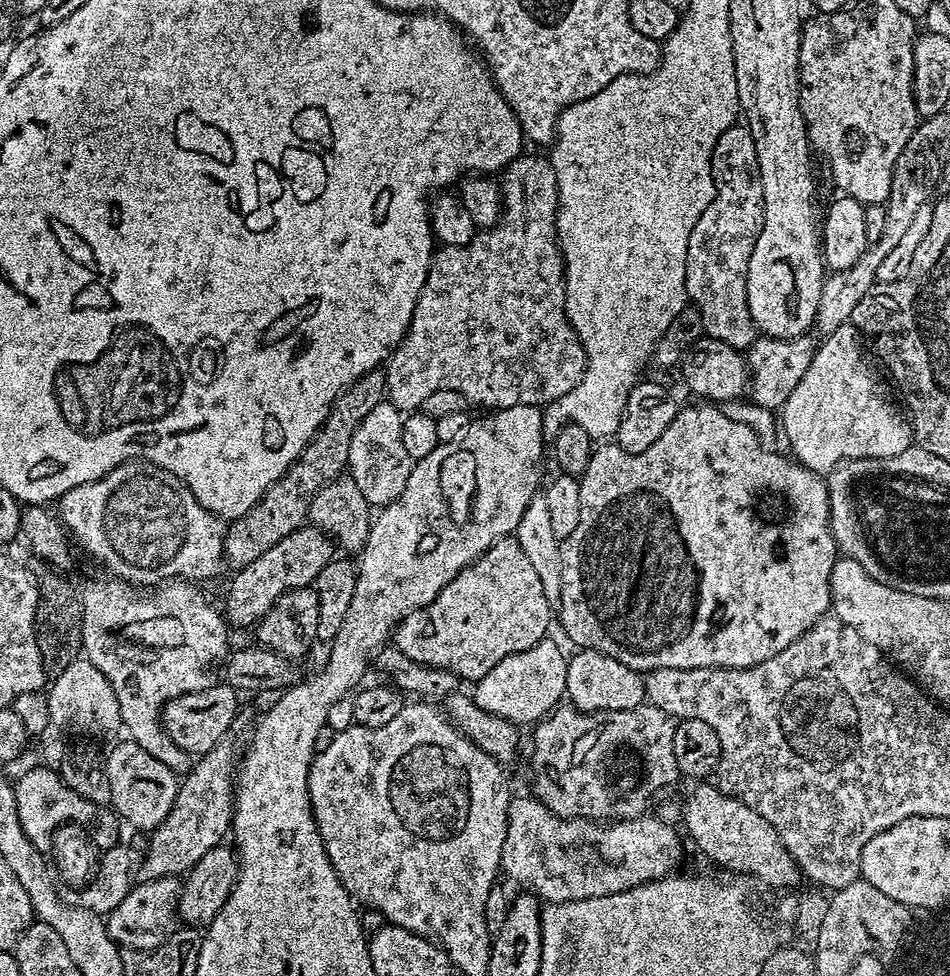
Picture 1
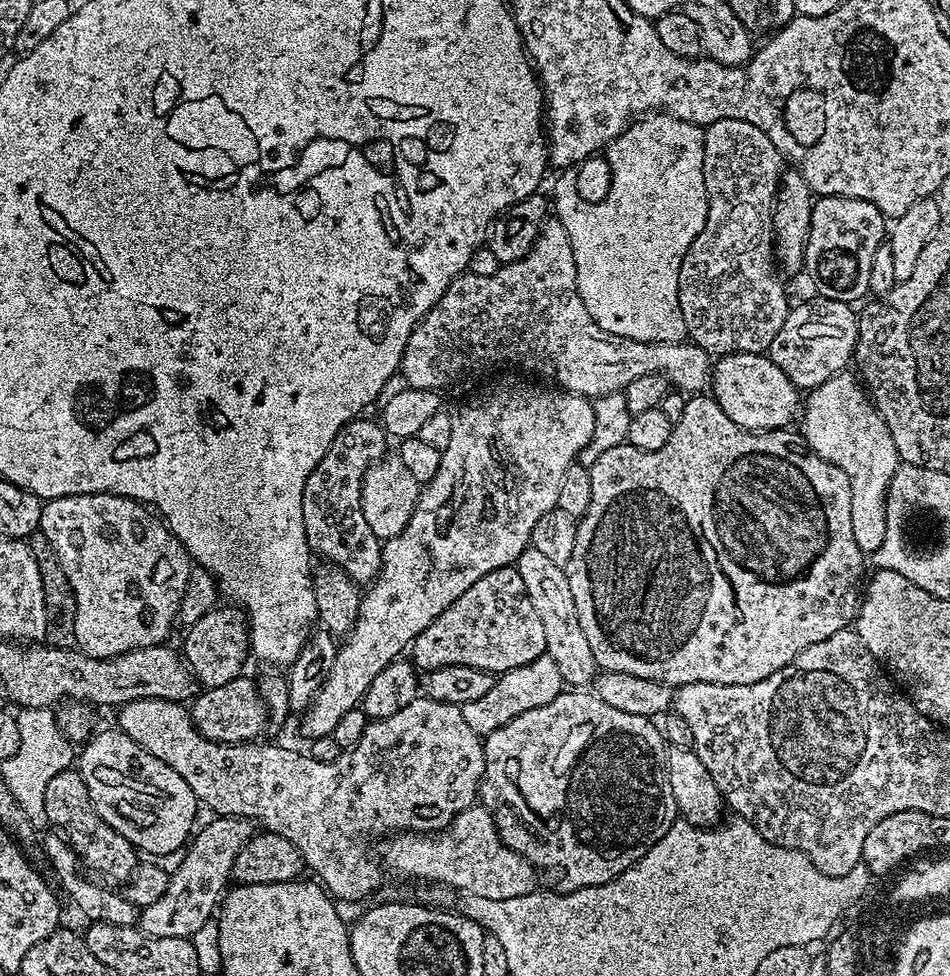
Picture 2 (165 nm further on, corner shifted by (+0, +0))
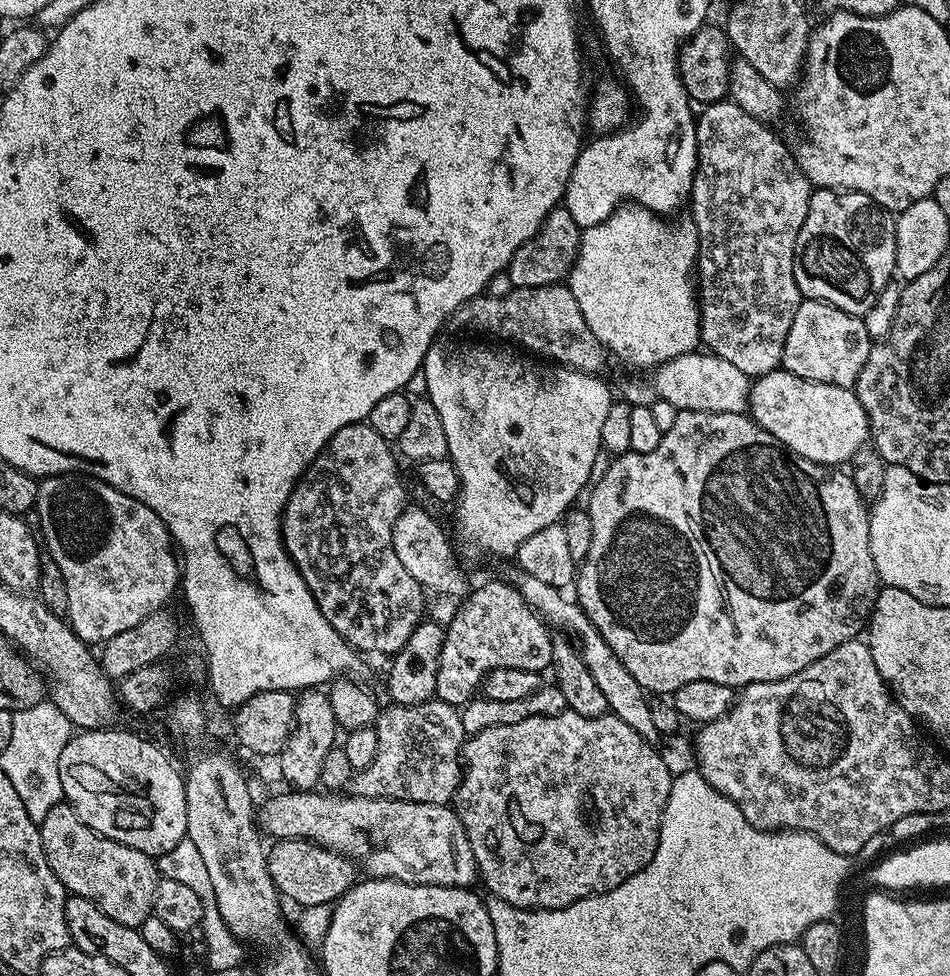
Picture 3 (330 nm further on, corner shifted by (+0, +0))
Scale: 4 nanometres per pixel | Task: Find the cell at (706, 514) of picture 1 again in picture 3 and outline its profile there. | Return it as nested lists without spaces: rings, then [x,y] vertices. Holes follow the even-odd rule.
[[[677,411],[670,430],[664,432],[662,442],[658,442],[658,447],[650,450],[650,454],[626,452],[611,463],[587,493],[586,511],[590,522],[594,522],[594,539],[590,541],[590,554],[586,554],[579,565],[574,596],[610,650],[626,670],[634,674],[634,682],[644,687],[645,692],[674,694],[686,686],[686,682],[699,680],[722,682],[722,686],[737,690],[758,682],[774,682],[798,674],[806,666],[818,662],[818,658],[830,654],[830,650],[857,639],[865,631],[882,585],[870,554],[870,508],[849,473],[847,476],[844,470],[833,470],[794,454],[778,442],[778,438],[755,424],[751,415],[742,412]]]

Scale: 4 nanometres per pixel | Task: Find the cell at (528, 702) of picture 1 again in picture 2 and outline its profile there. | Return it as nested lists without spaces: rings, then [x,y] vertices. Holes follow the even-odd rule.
[[[545,654],[534,658],[534,662],[526,662],[526,666],[499,673],[494,686],[490,686],[490,691],[483,698],[461,704],[459,709],[462,718],[466,718],[466,726],[470,726],[470,730],[483,738],[506,726],[506,722],[518,718],[518,714],[526,714],[526,710],[534,710],[538,706],[546,706],[546,702],[554,702],[554,698],[558,698],[558,694],[565,691],[565,688],[562,673],[554,663],[554,658]]]

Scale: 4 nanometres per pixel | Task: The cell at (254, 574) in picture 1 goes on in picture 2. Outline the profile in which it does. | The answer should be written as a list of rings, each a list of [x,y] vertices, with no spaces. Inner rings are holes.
[[[217,606],[211,608],[198,622],[187,625],[184,636],[184,648],[182,655],[189,668],[192,669],[193,676],[204,688],[214,686],[226,686],[226,682],[234,682],[245,671],[244,663],[250,660],[250,645],[248,642],[248,621],[241,609],[236,606]]]

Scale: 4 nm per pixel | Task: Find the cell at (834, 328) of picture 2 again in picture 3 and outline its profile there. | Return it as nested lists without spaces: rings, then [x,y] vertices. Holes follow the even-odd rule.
[[[804,298],[794,314],[794,322],[790,322],[790,334],[786,334],[786,346],[780,363],[783,371],[798,374],[798,378],[855,389],[858,374],[862,374],[862,366],[870,354],[873,343],[874,341],[866,334],[866,326],[861,317],[852,316],[833,304],[823,304],[821,300]]]

